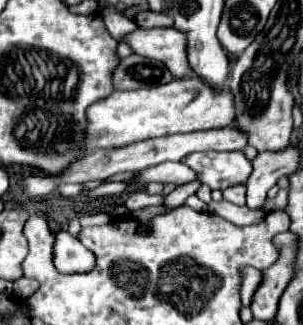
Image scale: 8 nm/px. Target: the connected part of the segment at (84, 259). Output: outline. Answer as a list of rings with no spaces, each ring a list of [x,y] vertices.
[[[57,232],[55,266],[65,274],[91,272],[95,268],[95,254],[87,250],[79,240],[75,240],[69,232]]]

